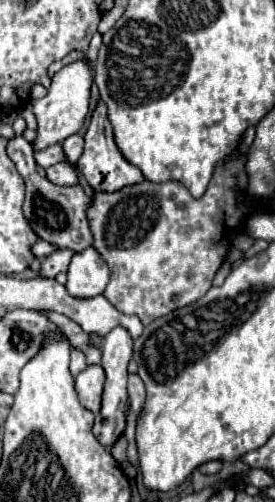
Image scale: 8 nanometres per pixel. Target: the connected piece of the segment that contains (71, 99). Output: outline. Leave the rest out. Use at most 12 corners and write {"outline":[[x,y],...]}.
{"outline":[[86,60],[54,74],[42,100],[36,150],[82,128],[92,68]]}

